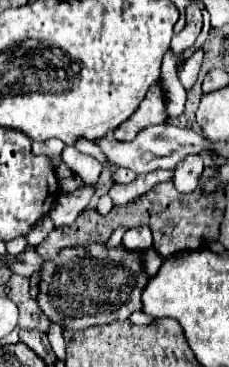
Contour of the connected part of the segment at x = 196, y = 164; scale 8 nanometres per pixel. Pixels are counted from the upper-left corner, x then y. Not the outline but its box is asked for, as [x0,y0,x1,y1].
[174,155,204,193]

